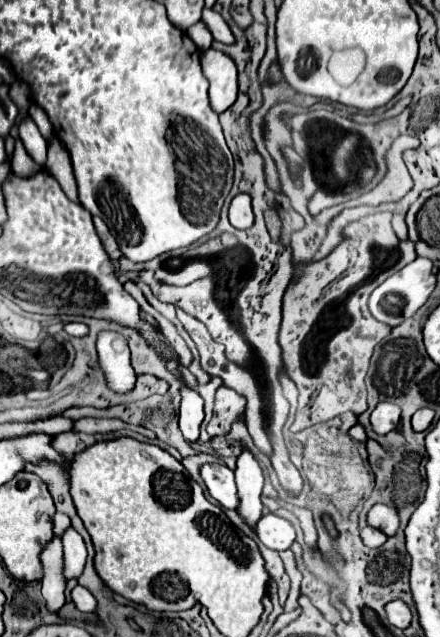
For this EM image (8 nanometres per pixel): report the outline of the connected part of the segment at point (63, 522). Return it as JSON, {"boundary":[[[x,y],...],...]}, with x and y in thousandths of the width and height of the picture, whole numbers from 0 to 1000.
{"boundary":[[[134,802],[116,812],[116,818],[120,818],[120,840],[125,843],[143,843],[143,837],[161,827],[157,812],[148,805],[134,805]]]}

